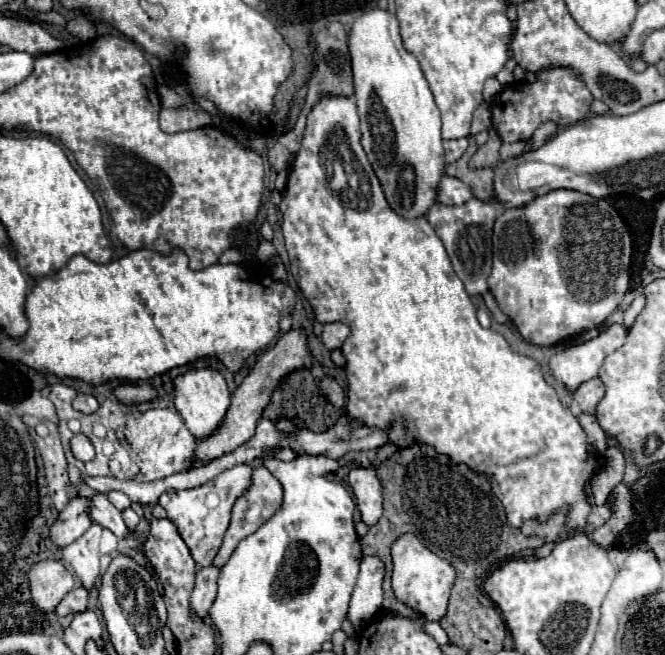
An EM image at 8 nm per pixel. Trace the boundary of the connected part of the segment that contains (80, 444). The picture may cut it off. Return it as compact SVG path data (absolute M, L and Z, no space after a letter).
M78 433L78 435L74 435L74 439L72 439L72 453L74 453L74 457L76 459L80 459L80 461L90 461L90 459L94 459L94 447L92 447L92 443L90 443L90 439L86 437L86 435L82 435L82 433Z

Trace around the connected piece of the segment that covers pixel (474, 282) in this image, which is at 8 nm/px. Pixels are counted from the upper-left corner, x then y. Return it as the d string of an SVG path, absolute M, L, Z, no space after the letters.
M470 199L462 207L456 205L432 205L428 211L428 223L446 247L456 275L462 279L468 295L484 295L488 291L488 275L492 271L492 227L500 215L498 207L480 199Z

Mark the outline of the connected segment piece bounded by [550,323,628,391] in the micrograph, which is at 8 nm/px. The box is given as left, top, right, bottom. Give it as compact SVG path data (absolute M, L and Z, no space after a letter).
M614 323L590 341L560 349L550 359L554 377L562 381L570 391L574 391L580 383L598 375L606 355L623 345L627 332L623 324Z

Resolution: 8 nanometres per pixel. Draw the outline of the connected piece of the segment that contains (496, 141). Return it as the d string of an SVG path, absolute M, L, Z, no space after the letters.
M488 129L488 141L478 147L478 151L472 155L468 167L470 169L478 169L478 167L494 167L498 161L500 161L500 155L498 155L498 149L500 149L500 137L494 129Z

